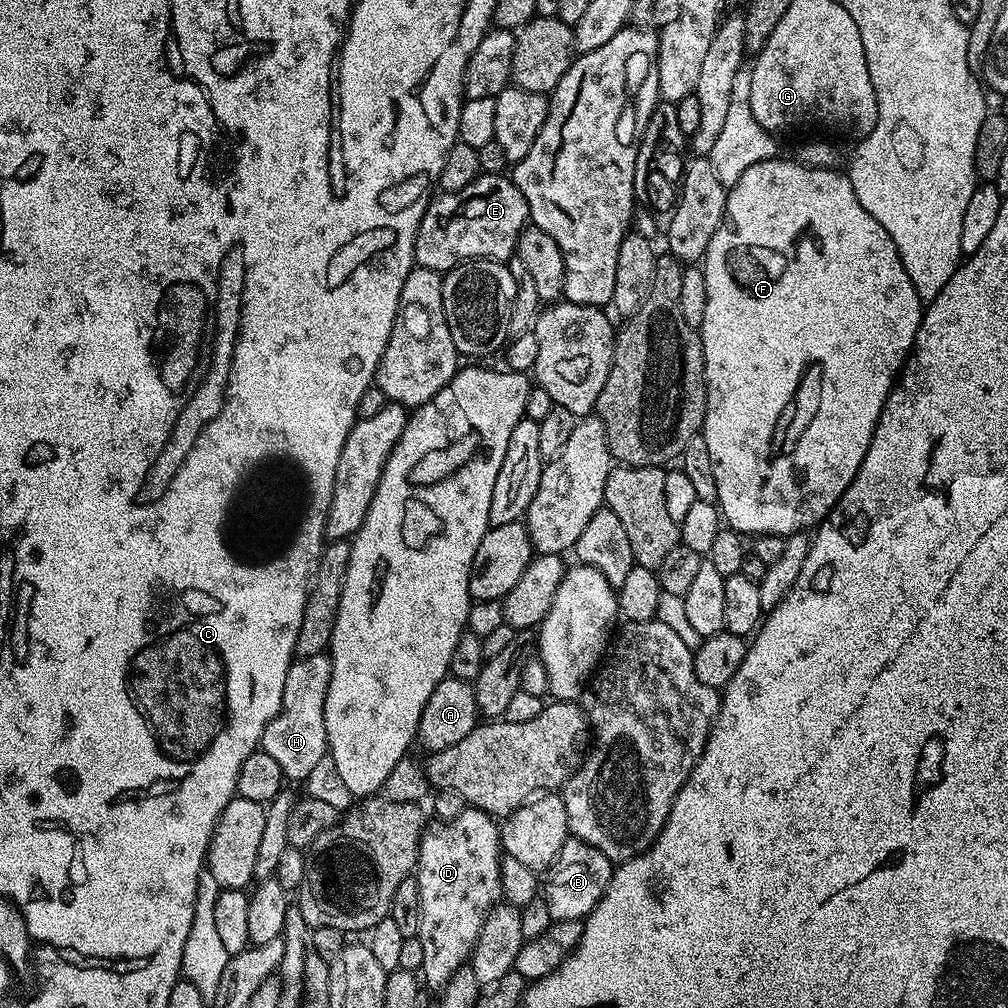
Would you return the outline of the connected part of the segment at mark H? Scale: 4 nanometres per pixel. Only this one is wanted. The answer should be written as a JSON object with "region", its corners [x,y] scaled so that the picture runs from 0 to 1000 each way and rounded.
{"region":[[[318,649],[291,654],[288,665],[284,669],[284,681],[280,688],[278,707],[266,717],[258,733],[258,742],[264,748],[268,748],[268,752],[272,752],[272,756],[276,756],[283,775],[305,775],[308,764],[312,764],[312,760],[318,752],[326,749],[325,733],[323,732],[323,685],[327,681],[328,668],[328,654],[324,650]]]}

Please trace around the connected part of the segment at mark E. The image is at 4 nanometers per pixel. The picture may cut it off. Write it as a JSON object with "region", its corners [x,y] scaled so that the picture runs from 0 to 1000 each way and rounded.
{"region":[[[495,171],[479,172],[457,190],[437,190],[426,197],[411,240],[412,261],[416,265],[439,272],[446,269],[451,262],[458,262],[462,258],[503,260],[511,255],[514,236],[525,222],[524,201],[518,188],[514,188],[514,185],[508,180],[507,174]]]}

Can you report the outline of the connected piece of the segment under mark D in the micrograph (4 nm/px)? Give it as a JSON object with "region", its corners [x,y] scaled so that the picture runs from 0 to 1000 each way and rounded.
{"region":[[[464,800],[454,812],[433,815],[430,821],[429,818],[422,820],[421,828],[417,830],[411,871],[415,875],[415,895],[419,895],[415,907],[415,932],[419,935],[419,972],[424,979],[426,976],[432,982],[439,981],[445,970],[465,955],[485,905],[498,893],[497,852],[496,817],[483,806]]]}

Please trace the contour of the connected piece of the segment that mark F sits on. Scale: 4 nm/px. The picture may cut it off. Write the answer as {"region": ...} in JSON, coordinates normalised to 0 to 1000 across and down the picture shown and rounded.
{"region":[[[767,157],[744,165],[744,169],[740,169],[740,173],[736,173],[736,177],[732,177],[728,186],[721,188],[722,199],[718,209],[718,219],[712,224],[708,236],[704,236],[704,244],[696,259],[698,275],[700,276],[700,296],[702,297],[700,315],[696,315],[696,323],[692,326],[698,348],[698,382],[702,388],[696,432],[700,438],[700,446],[704,446],[704,462],[708,462],[708,482],[712,482],[710,500],[714,505],[717,519],[742,534],[756,531],[781,534],[790,528],[802,528],[809,525],[816,516],[820,516],[823,506],[835,494],[835,490],[843,482],[843,478],[847,478],[847,470],[851,470],[851,462],[855,462],[855,458],[859,454],[859,446],[863,442],[863,435],[867,431],[869,420],[875,411],[875,403],[890,380],[901,356],[901,351],[909,338],[909,328],[913,322],[913,316],[917,314],[917,306],[915,299],[911,296],[911,288],[907,288],[907,280],[903,280],[903,272],[899,272],[899,264],[895,264],[895,256],[887,244],[887,236],[883,236],[883,232],[879,232],[879,228],[875,228],[874,222],[867,216],[863,216],[863,212],[859,212],[859,208],[855,208],[855,200],[851,200],[851,192],[847,192],[847,185],[843,185],[840,174],[836,170],[829,170],[828,166],[808,167],[804,163],[795,163],[790,157],[786,157],[786,159]]]}

